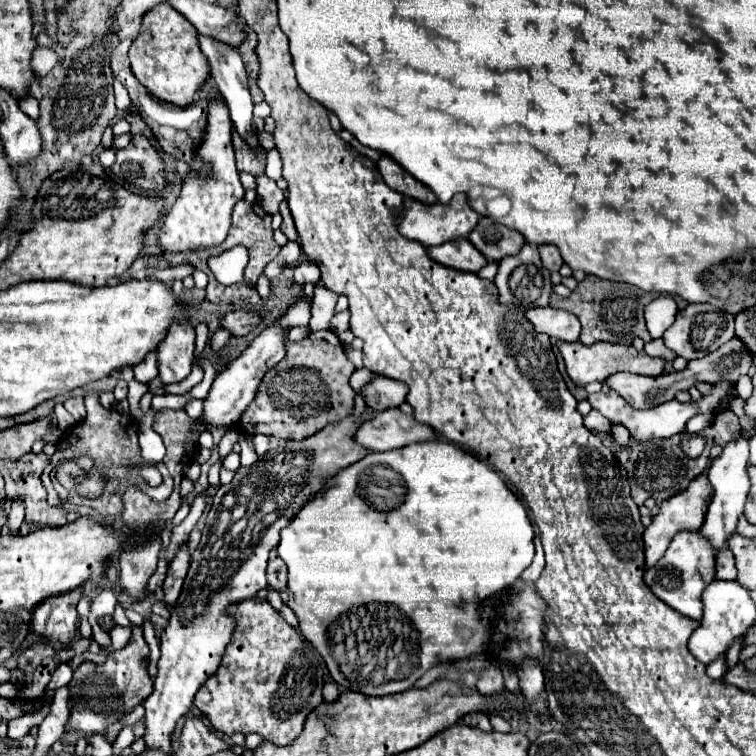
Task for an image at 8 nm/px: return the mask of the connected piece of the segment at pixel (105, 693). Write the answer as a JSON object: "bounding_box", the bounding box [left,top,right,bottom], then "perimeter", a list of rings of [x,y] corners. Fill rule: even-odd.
{"bounding_box":[67,626,153,734],"perimeter":[[[133,626],[127,646],[109,652],[105,664],[95,664],[87,660],[77,670],[73,670],[73,680],[69,682],[67,688],[79,690],[75,694],[71,692],[71,716],[69,716],[71,728],[83,728],[85,734],[105,734],[107,726],[111,726],[117,720],[123,720],[127,714],[133,712],[133,708],[139,702],[143,702],[153,692],[153,682],[147,674],[147,668],[141,664],[145,658],[143,644],[145,656],[149,656],[149,648],[143,638],[143,628]]]}

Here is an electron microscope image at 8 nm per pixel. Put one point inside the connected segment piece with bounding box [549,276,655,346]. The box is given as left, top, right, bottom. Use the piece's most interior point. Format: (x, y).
(605, 308)

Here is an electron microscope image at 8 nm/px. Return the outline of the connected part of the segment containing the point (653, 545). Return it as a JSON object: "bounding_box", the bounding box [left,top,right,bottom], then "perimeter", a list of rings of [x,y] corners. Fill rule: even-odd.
{"bounding_box":[643,472,711,570],"perimeter":[[[703,472],[699,478],[695,478],[695,482],[689,484],[687,490],[675,494],[673,498],[669,498],[667,502],[661,504],[659,508],[659,514],[653,516],[653,522],[645,528],[645,534],[643,534],[643,544],[645,544],[645,570],[655,566],[657,560],[665,554],[671,538],[677,534],[677,532],[683,532],[683,530],[699,530],[701,524],[703,524],[703,518],[705,518],[705,512],[707,512],[707,504],[711,502],[711,484],[707,482],[707,474]]]}

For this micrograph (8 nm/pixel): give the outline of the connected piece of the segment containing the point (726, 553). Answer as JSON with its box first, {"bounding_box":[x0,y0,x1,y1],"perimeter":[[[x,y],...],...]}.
{"bounding_box":[717,548,737,580],"perimeter":[[[721,548],[717,554],[717,578],[721,580],[735,580],[737,570],[735,570],[735,560],[733,552],[729,548]]]}

